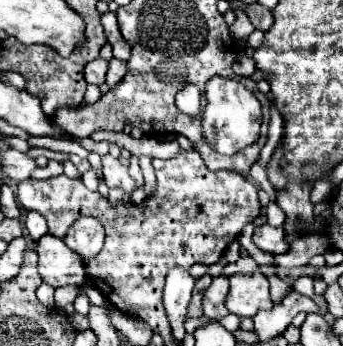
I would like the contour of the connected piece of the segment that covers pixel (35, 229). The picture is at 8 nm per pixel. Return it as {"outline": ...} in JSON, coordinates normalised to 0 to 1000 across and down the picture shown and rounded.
{"outline":[[[87,610],[76,621],[76,645],[70,650],[76,650],[76,668],[82,668],[87,691],[99,691],[99,697],[111,697],[111,685],[128,685],[140,673],[134,633],[117,616],[99,616],[99,610]]]}

